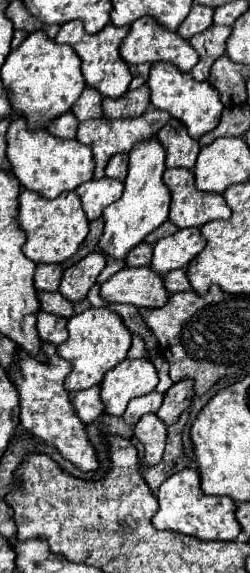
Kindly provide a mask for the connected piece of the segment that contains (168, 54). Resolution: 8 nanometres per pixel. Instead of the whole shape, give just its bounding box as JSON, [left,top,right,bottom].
[119,17,199,73]

